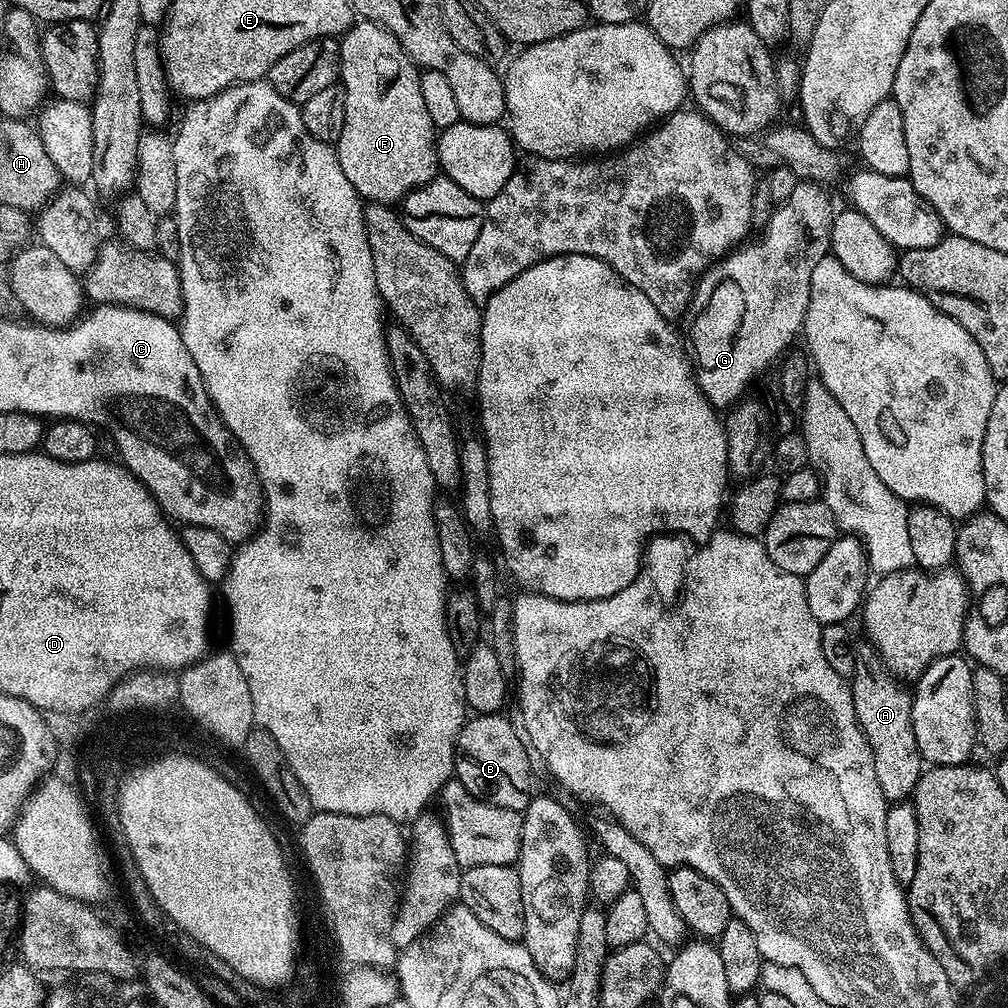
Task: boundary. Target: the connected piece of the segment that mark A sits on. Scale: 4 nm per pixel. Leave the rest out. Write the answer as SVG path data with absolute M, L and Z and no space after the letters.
M878 658L861 659L856 665L856 673L850 678L854 714L862 734L868 739L874 754L874 774L878 774L878 786L889 802L904 802L916 789L920 773L926 764L920 758L918 742L914 738L912 725L912 697Z

